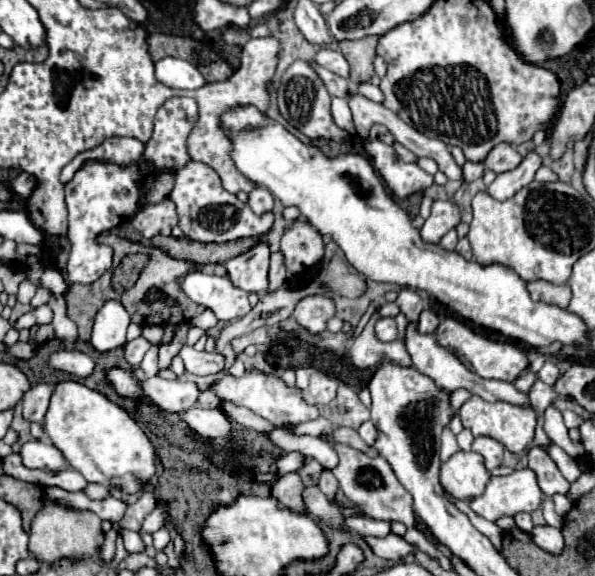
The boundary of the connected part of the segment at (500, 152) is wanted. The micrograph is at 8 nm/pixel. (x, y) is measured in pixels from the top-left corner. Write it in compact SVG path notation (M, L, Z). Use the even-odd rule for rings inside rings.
M498 143L486 157L484 165L488 169L492 169L494 173L504 173L514 169L518 163L522 161L522 155L516 151L514 145L510 143Z

